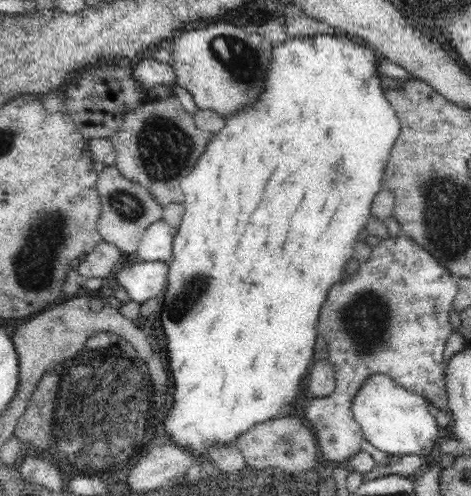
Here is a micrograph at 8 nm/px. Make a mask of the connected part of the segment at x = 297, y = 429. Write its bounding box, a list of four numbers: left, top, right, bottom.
[234,416,321,477]

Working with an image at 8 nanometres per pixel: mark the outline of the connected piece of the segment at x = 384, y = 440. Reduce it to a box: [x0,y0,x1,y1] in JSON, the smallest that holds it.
[352,374,441,461]

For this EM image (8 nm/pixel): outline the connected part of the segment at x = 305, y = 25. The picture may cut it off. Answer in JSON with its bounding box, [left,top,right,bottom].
[284,14,365,45]

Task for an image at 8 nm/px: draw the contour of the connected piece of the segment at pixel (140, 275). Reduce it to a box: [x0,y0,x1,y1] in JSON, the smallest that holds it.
[116,262,168,304]

